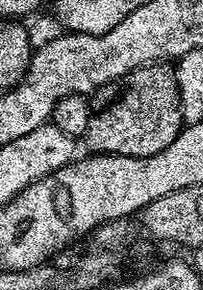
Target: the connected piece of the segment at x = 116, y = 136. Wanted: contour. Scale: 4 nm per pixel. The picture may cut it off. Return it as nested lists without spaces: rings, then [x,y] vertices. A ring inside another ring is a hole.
[[[168,63],[147,64],[133,72],[123,74],[117,80],[107,82],[88,97],[89,121],[85,131],[84,143],[89,143],[88,151],[107,156],[150,156],[167,150],[171,142],[180,134],[183,121],[181,118],[181,99],[177,89],[177,73]]]

